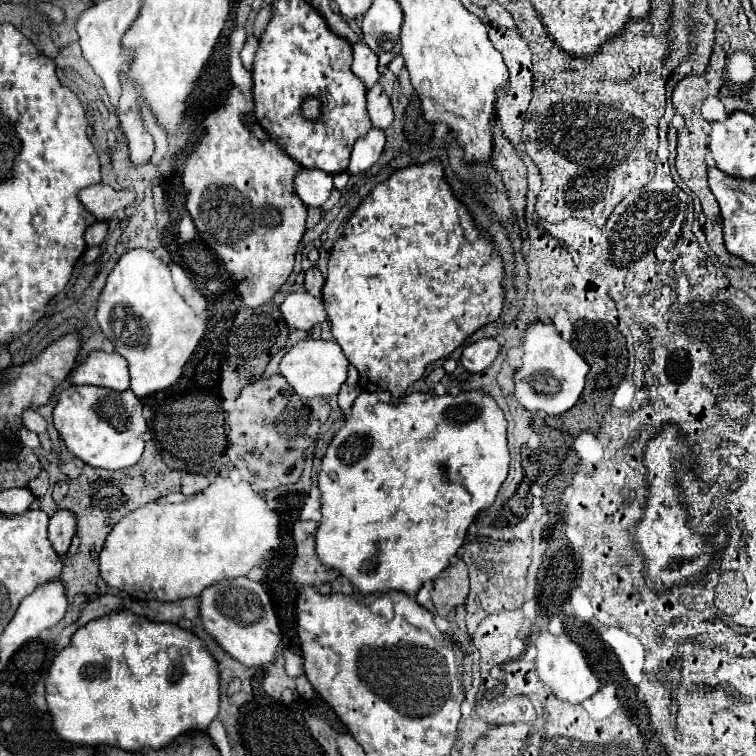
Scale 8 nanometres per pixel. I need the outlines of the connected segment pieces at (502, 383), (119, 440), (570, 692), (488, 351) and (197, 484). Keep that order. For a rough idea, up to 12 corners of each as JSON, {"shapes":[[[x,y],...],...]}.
{"shapes":[[[503,362],[496,380],[498,386],[513,392],[513,371],[507,362]],[[70,386],[52,416],[88,466],[128,468],[146,420],[132,390]],[[545,631],[536,674],[558,700],[582,703],[598,692],[582,650],[564,632]],[[494,338],[478,340],[464,348],[462,366],[482,372],[498,356]],[[188,474],[182,492],[194,494],[210,484],[208,476]]]}

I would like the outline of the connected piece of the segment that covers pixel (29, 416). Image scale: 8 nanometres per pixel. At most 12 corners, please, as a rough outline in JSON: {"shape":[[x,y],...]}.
{"shape":[[26,408],[22,422],[36,434],[46,432],[46,420],[36,410]]}

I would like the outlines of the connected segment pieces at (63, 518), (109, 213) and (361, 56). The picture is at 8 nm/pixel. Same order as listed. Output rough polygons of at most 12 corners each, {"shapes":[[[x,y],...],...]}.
{"shapes":[[[70,510],[50,516],[48,538],[64,556],[76,534],[76,518]],[[94,184],[78,198],[98,222],[134,202],[134,192]],[[362,40],[354,48],[352,72],[372,88],[380,78],[378,56]]]}

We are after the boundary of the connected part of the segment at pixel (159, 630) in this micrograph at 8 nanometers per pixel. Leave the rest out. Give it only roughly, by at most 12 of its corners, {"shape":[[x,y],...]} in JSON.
{"shape":[[112,612],[54,658],[54,732],[160,750],[218,714],[202,640]]}

